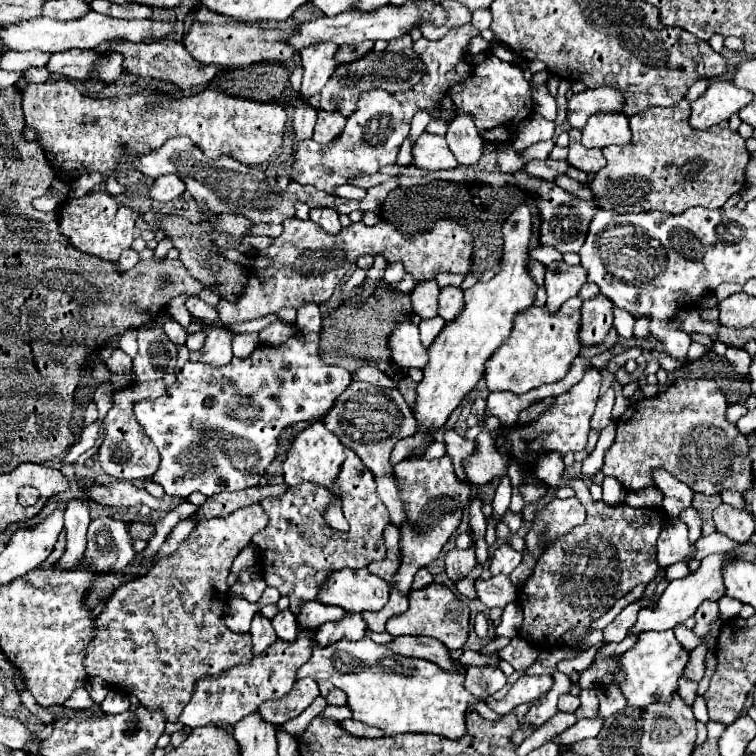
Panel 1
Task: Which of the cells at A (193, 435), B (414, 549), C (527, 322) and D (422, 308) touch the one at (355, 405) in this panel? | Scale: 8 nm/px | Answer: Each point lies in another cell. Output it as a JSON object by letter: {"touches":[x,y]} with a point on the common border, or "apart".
{"A":{"touches":[338,395]},"B":{"touches":[398,496]},"C":"apart","D":"apart"}

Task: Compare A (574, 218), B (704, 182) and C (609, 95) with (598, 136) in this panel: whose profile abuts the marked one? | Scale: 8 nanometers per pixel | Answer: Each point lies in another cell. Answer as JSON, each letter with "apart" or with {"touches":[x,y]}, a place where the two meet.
{"A":"apart","B":{"touches":[625,143]},"C":{"touches":[601,111]}}

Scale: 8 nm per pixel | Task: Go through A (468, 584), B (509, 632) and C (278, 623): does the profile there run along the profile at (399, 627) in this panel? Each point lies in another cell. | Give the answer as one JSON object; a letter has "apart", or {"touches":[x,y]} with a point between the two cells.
{"A":{"touches":[457,593]},"B":"apart","C":"apart"}

